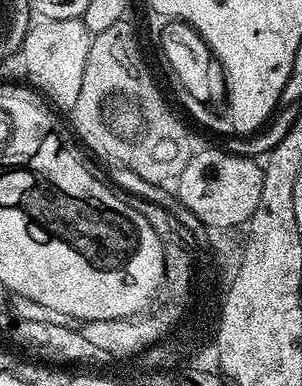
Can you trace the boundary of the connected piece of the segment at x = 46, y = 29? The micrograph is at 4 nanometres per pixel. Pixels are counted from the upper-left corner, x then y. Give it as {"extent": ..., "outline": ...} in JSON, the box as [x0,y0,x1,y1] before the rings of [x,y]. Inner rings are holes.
{"extent":[19,17,91,111],"outline":[[[72,17],[71,19],[51,19],[50,21],[44,19],[37,19],[32,22],[29,30],[26,33],[26,39],[20,47],[19,53],[23,58],[23,65],[25,61],[25,69],[29,72],[29,77],[31,80],[32,88],[37,90],[46,101],[48,101],[53,107],[56,107],[58,110],[71,111],[75,107],[75,99],[79,99],[79,87],[83,87],[83,67],[87,67],[87,51],[89,50],[89,43],[91,40],[91,34],[88,27],[85,26],[84,20],[80,17]]]}

